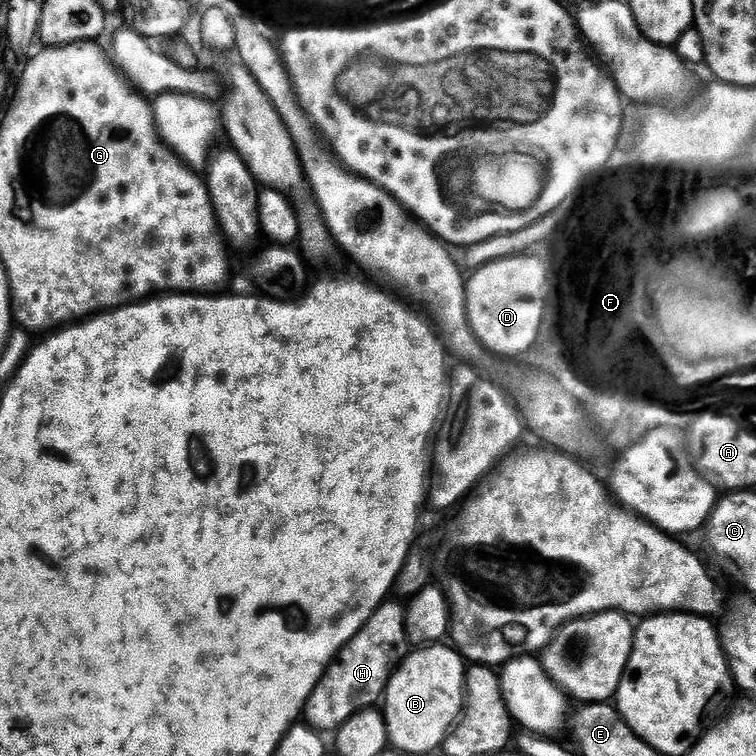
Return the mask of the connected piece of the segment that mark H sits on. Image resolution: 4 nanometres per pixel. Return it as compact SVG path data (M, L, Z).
M392 603L380 605L380 609L369 618L366 626L362 626L362 630L358 630L358 634L350 638L347 646L322 674L318 686L314 686L302 716L311 727L321 733L335 733L354 714L381 703L384 691L388 688L388 677L396 671L410 648L405 605Z

